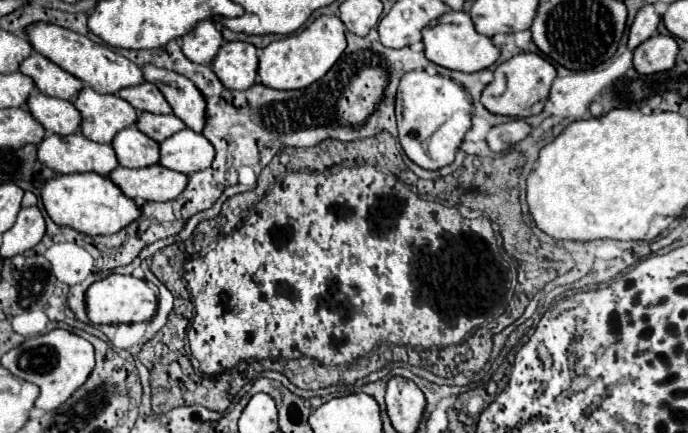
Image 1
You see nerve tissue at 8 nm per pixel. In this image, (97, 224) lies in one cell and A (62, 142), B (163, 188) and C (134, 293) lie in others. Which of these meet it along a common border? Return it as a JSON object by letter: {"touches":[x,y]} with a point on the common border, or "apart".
{"A":{"touches":[83,172]},"B":{"touches":[123,193]},"C":"apart"}

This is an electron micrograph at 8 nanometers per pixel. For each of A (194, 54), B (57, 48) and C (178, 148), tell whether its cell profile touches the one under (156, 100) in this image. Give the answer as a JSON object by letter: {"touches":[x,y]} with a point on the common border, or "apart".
{"A":"apart","B":{"touches":[131,85]},"C":"apart"}

